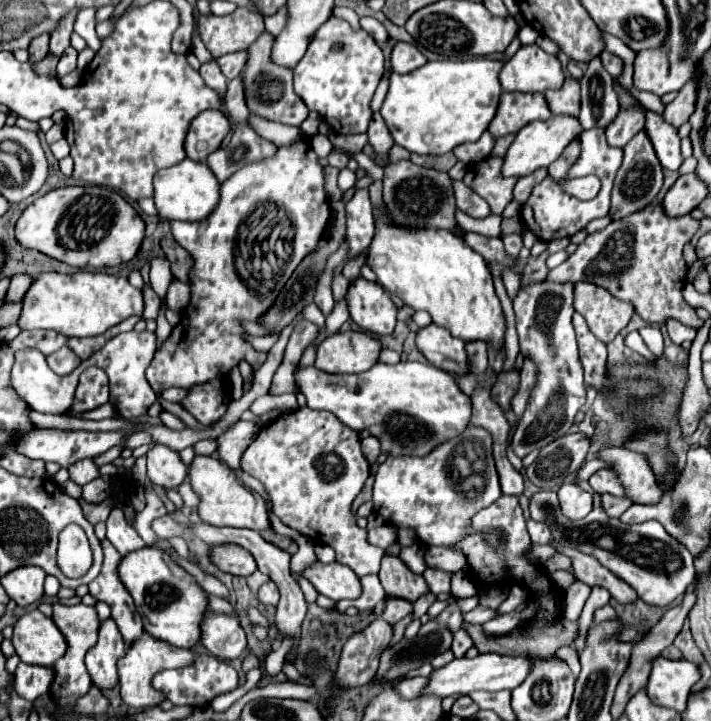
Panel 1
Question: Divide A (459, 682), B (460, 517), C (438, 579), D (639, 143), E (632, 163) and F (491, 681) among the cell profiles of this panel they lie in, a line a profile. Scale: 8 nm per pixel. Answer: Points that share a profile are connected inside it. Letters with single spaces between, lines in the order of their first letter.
A F
B
C
D E

